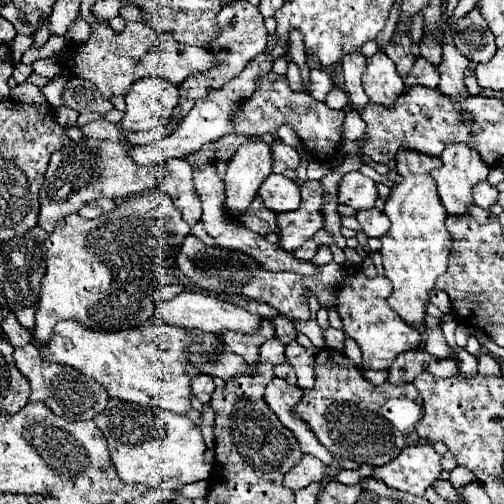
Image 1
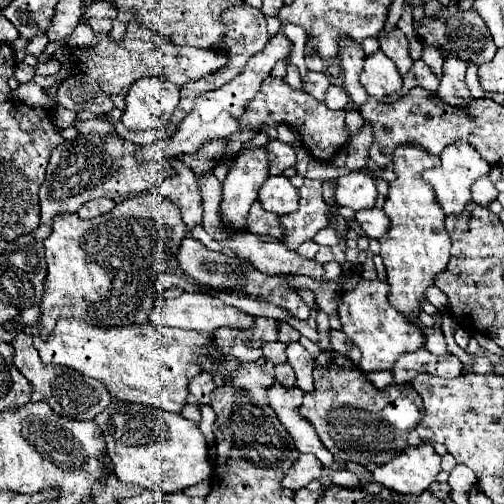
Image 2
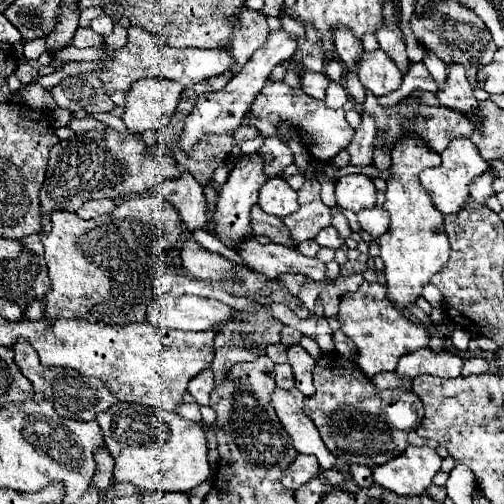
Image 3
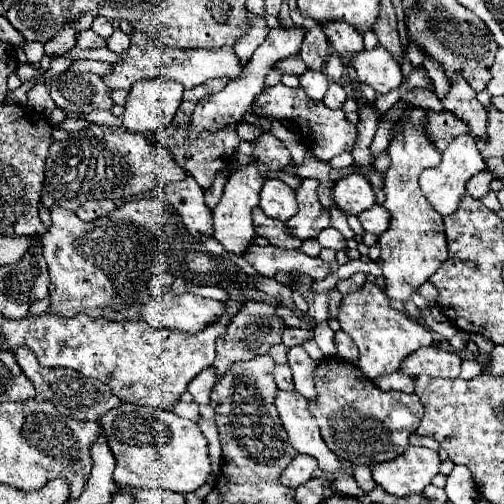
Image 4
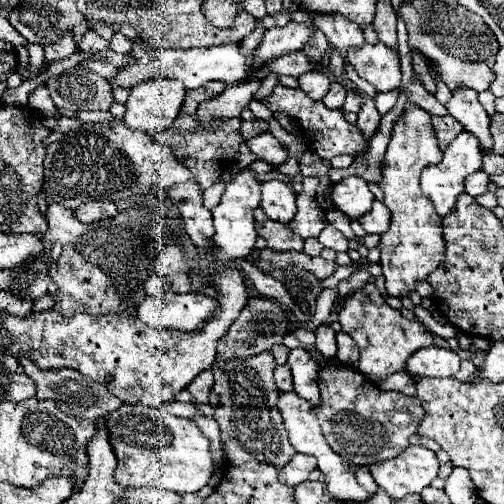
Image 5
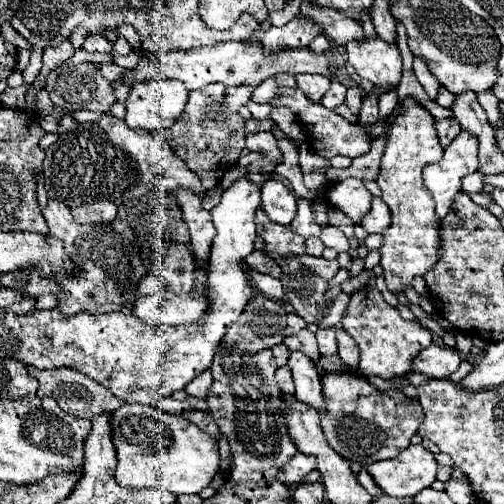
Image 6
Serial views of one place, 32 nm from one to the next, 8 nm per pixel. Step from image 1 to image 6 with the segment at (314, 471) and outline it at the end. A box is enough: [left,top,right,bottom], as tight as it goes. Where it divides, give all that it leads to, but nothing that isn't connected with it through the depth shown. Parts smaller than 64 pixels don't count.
[276,452,316,484]

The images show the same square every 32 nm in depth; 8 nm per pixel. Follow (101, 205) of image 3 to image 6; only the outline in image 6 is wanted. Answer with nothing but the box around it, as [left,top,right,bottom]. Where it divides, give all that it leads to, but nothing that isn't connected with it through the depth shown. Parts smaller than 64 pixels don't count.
[72,200,116,224]

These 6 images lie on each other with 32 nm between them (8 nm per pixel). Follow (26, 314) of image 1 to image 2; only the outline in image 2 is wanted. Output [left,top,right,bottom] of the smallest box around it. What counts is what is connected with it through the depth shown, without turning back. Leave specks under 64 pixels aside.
[18,304,40,324]

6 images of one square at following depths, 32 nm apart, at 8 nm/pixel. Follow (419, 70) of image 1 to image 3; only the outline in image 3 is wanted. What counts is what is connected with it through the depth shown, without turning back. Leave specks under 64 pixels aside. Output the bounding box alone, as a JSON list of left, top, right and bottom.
[378,64,436,106]

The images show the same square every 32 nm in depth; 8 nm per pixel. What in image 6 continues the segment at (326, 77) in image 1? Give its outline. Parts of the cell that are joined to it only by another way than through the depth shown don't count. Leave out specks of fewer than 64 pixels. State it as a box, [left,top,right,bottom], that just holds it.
[296,74,330,104]

